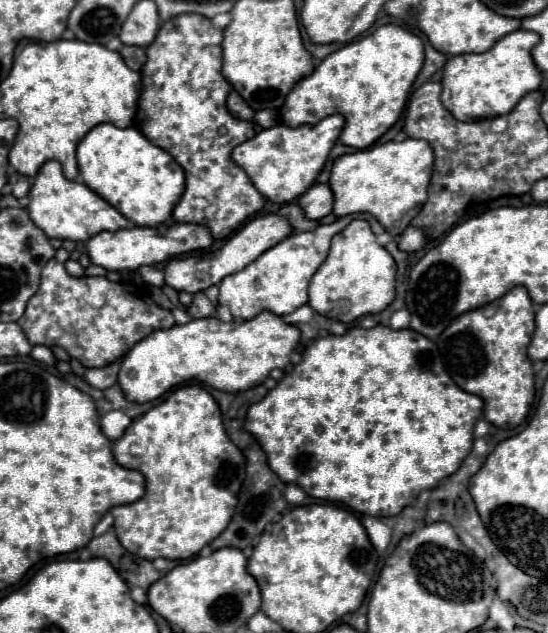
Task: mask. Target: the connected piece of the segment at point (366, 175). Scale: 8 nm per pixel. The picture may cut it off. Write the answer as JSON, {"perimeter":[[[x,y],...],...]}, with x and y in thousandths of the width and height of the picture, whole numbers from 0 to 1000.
{"perimeter":[[[741,218],[730,224],[701,224],[668,237],[620,246],[602,275],[602,297],[609,303],[609,338],[617,344],[635,338],[679,338],[715,373],[730,373],[770,332],[788,278],[792,240],[777,221]]]}

